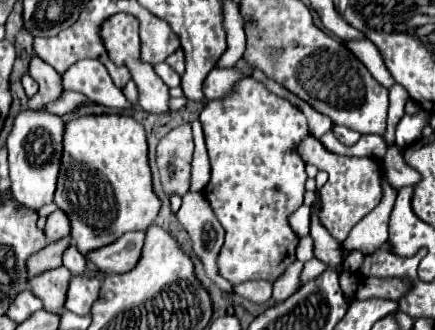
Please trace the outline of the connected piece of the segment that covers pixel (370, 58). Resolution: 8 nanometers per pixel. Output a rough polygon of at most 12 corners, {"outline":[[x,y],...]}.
{"outline":[[367,38],[347,48],[367,66],[373,78],[389,88],[395,80],[381,52]]}

